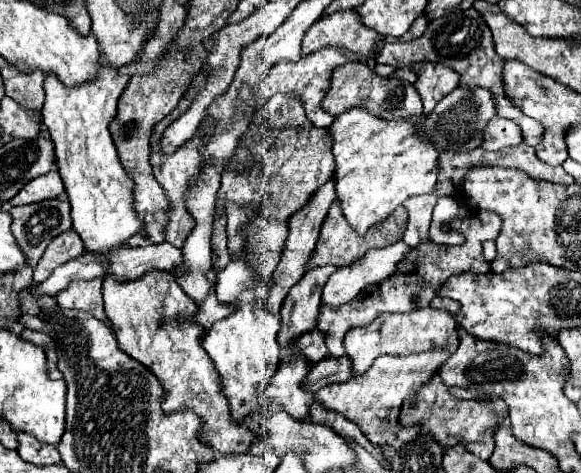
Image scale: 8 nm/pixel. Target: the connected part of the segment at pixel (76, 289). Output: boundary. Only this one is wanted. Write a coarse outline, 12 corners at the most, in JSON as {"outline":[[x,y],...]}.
{"outline":[[102,279],[72,281],[60,307],[84,309],[108,323]]}

